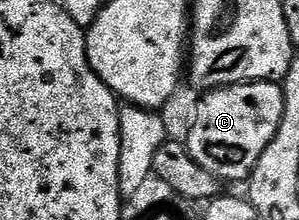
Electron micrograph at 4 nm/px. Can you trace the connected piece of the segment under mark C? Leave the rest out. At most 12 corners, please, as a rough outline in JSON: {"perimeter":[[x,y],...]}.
{"perimeter":[[278,81],[209,90],[188,154],[227,182],[250,178],[281,124]]}

